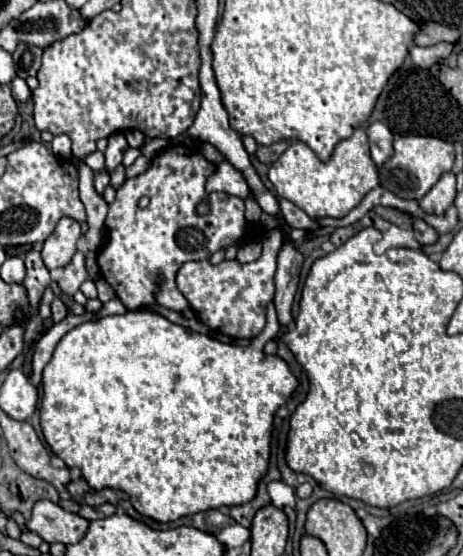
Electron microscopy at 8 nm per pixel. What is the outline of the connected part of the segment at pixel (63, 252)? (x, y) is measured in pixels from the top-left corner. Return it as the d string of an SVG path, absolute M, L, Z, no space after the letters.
M64 216L58 222L56 230L46 238L42 248L42 260L48 270L62 268L72 260L80 234L80 224L74 218Z

